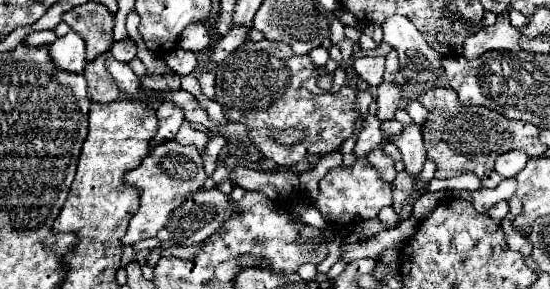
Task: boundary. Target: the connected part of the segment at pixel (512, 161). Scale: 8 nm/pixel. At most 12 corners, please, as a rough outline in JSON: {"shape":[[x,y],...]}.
{"shape":[[523,151],[497,157],[495,171],[509,179],[525,167]]}

